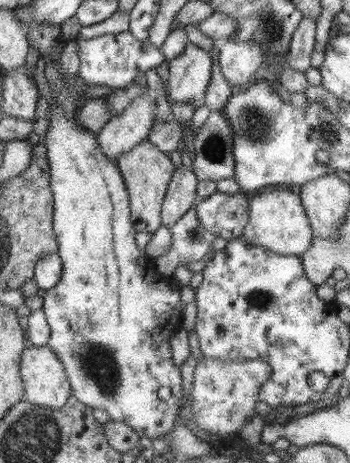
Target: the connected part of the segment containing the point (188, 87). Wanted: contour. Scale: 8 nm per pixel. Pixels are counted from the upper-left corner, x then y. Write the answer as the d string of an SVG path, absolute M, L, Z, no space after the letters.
M189 43L178 58L169 62L170 77L164 85L168 99L172 103L190 103L194 110L203 107L212 67L211 55Z

